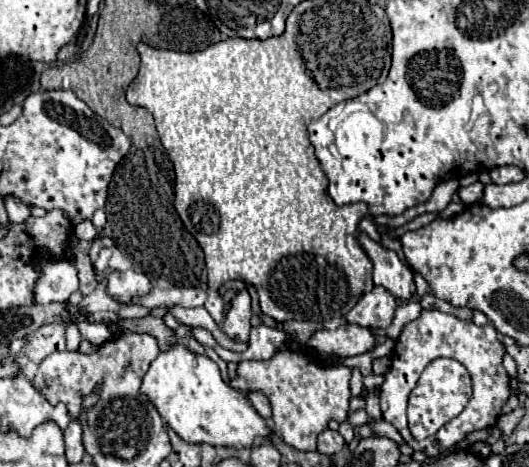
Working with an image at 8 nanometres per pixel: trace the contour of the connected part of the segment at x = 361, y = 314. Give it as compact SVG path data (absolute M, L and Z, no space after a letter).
M373 287L373 291L365 293L357 301L357 305L345 315L345 319L367 329L389 327L395 317L395 309L397 309L395 297L383 287Z

